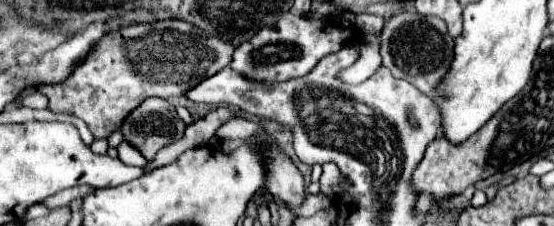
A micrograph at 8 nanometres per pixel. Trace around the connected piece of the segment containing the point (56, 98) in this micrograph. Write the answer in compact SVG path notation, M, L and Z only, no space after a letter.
M159 20L153 24L121 26L105 34L105 38L101 38L97 46L93 46L93 50L85 56L83 62L75 66L73 74L69 74L65 82L61 82L59 86L37 86L37 90L49 98L49 110L81 118L89 126L89 130L93 130L95 140L109 138L109 134L121 126L123 118L131 110L135 110L145 98L171 98L187 94L193 86L201 84L205 78L211 78L221 68L225 68L231 62L231 54L233 48L229 44L205 34L185 20Z

